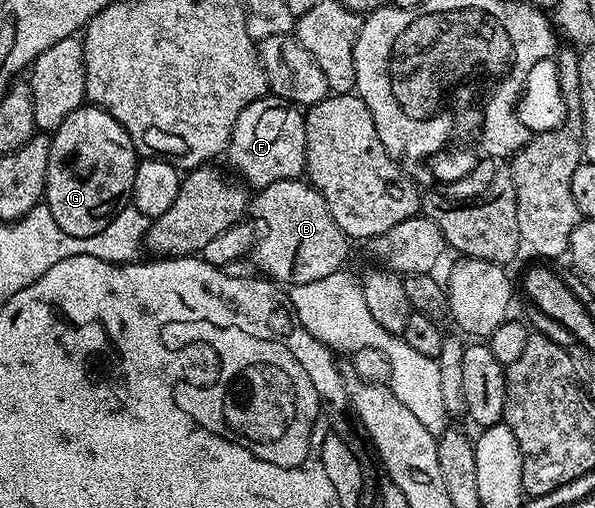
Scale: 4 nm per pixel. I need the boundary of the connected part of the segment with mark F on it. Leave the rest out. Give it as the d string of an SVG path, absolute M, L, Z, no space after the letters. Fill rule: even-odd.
M263 96L240 112L225 157L247 187L261 188L276 180L302 178L306 168L306 119L295 103Z

